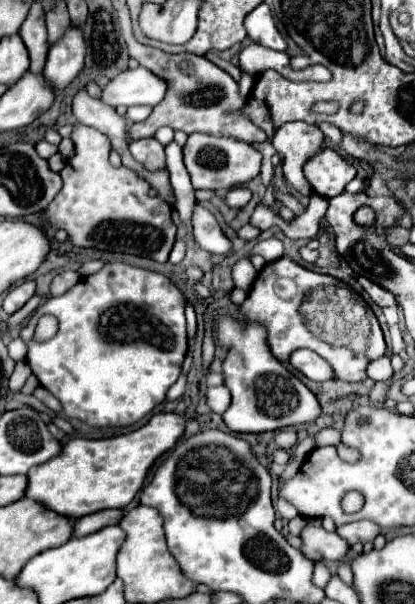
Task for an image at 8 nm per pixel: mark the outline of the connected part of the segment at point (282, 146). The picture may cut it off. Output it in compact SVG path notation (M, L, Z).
M302 120L280 126L272 138L272 146L282 156L285 180L304 196L313 191L303 173L304 162L322 148L322 138L318 126Z

